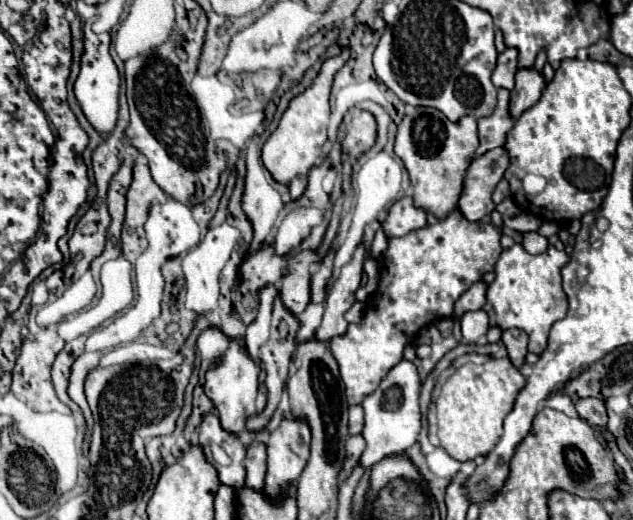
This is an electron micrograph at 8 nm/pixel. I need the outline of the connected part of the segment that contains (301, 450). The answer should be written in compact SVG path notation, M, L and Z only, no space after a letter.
M284 417L280 427L268 439L268 471L266 495L278 499L290 481L296 481L308 461L310 427L304 417Z

